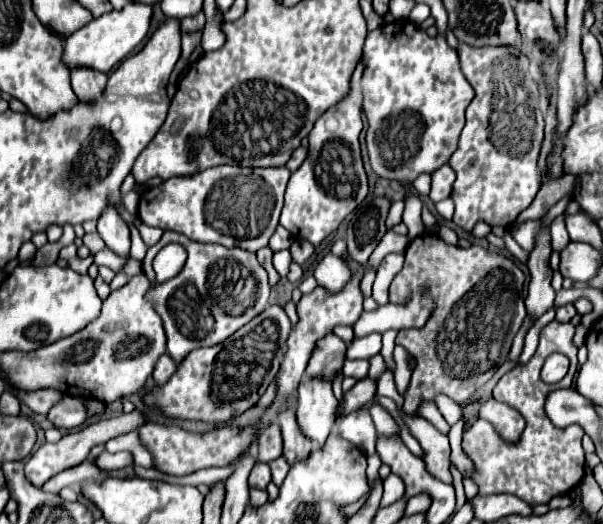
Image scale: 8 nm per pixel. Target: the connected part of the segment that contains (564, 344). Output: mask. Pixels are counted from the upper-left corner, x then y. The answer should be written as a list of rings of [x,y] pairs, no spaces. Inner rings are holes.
[[[558,320],[548,322],[540,332],[538,348],[534,356],[526,364],[516,364],[512,370],[508,370],[492,390],[494,400],[516,408],[526,420],[526,430],[516,446],[506,446],[500,440],[500,436],[494,432],[492,424],[480,418],[462,436],[462,450],[474,464],[472,480],[478,486],[478,496],[510,492],[520,500],[528,502],[530,506],[538,506],[538,504],[548,504],[554,496],[566,494],[576,484],[580,484],[584,476],[584,448],[582,448],[584,430],[578,424],[572,424],[568,428],[552,428],[552,422],[544,412],[546,394],[558,388],[570,388],[574,372],[578,368],[578,360],[576,360],[578,348],[574,346],[572,336],[574,336],[574,324],[562,324]],[[552,352],[560,352],[568,356],[570,370],[560,382],[546,384],[540,380],[540,368],[546,356]]]

